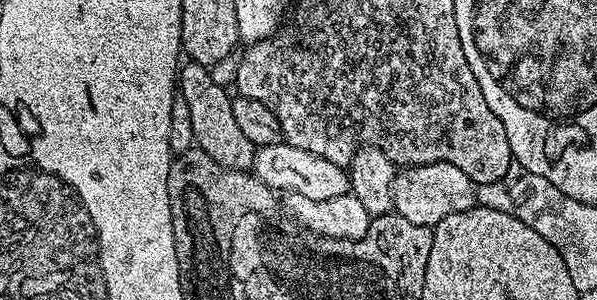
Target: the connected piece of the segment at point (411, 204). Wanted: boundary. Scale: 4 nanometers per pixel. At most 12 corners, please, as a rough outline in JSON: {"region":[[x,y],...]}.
{"region":[[447,162],[393,178],[397,215],[419,226],[477,204],[473,180]]}

